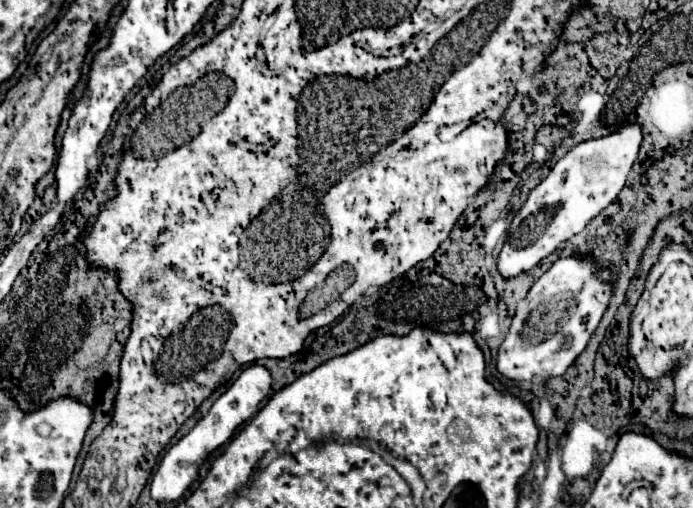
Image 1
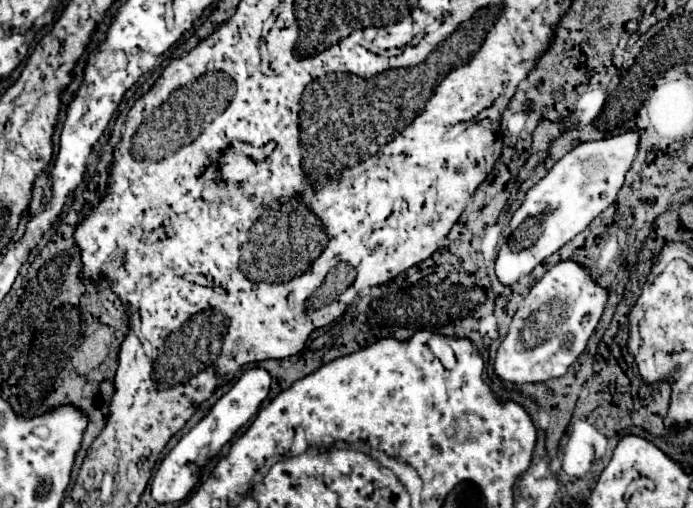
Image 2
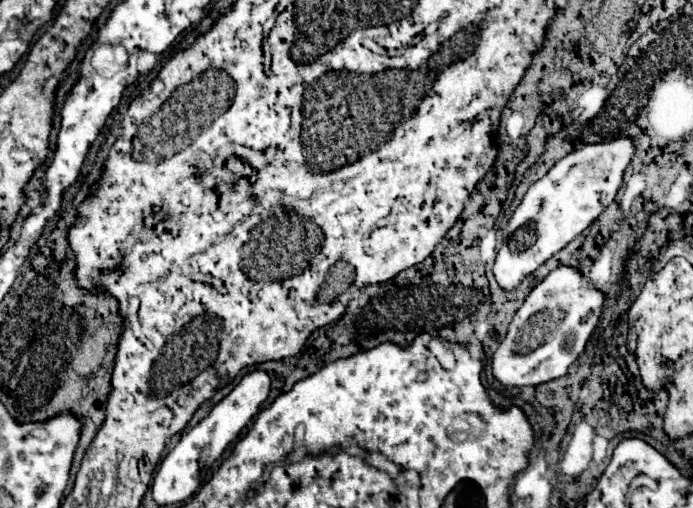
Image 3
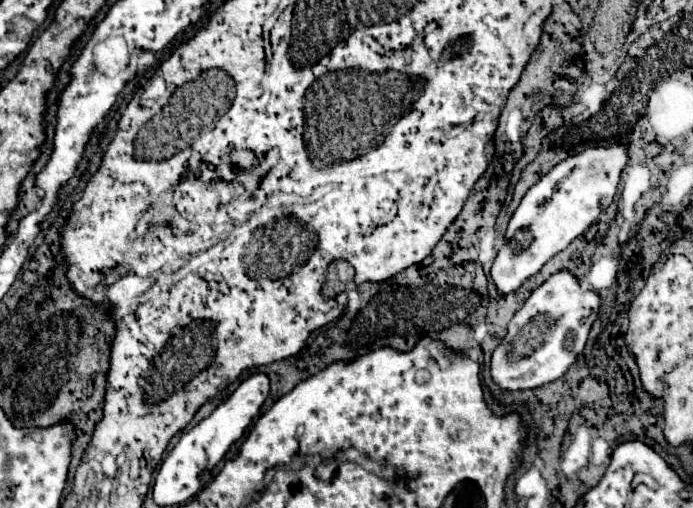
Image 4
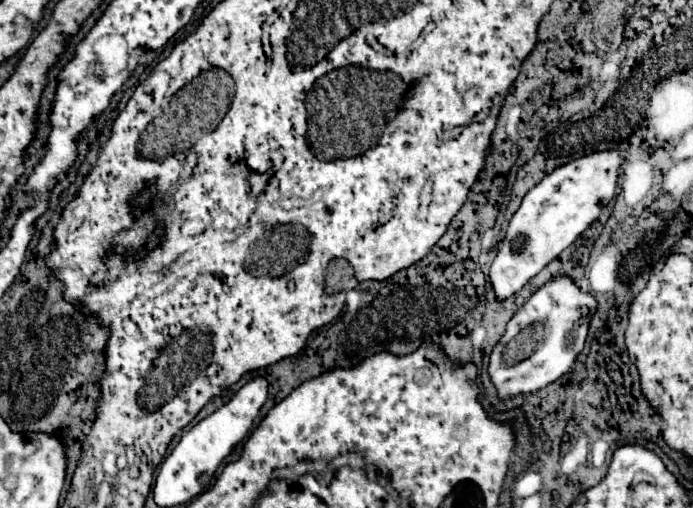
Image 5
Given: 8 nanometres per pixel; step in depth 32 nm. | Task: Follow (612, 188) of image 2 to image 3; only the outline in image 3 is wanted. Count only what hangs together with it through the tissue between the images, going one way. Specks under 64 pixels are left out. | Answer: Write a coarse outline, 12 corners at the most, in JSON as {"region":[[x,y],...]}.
{"region":[[634,142],[584,144],[532,184],[494,278],[514,290],[606,210]]}

